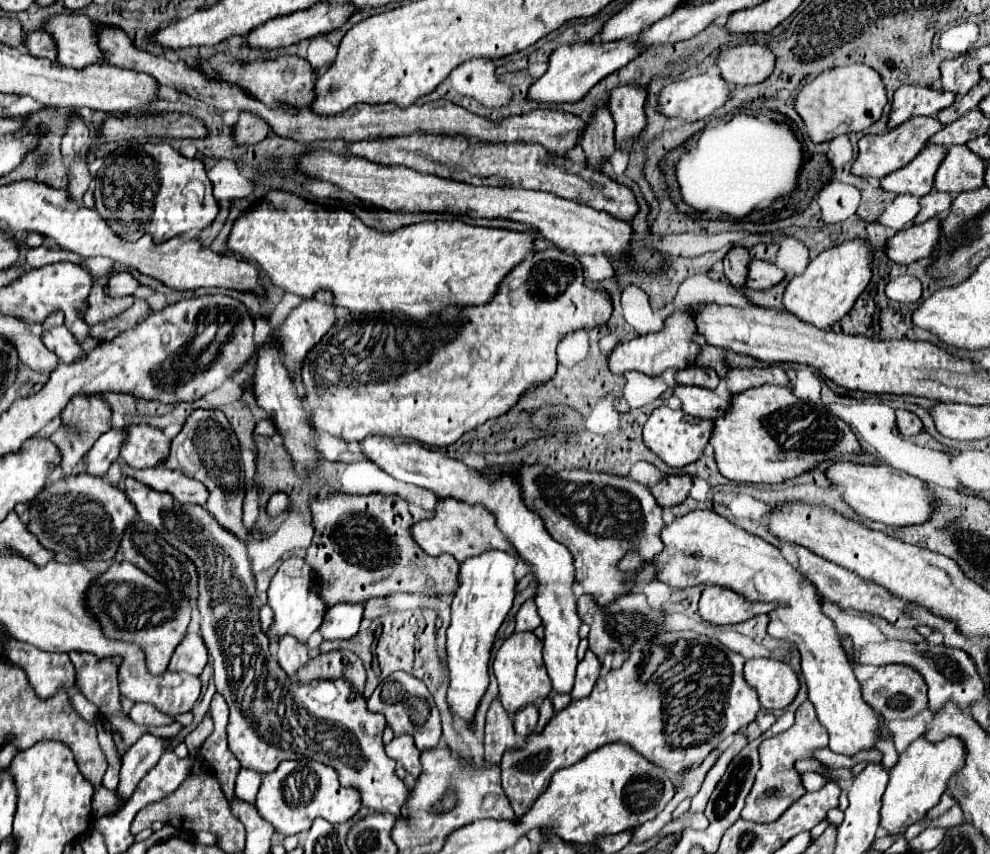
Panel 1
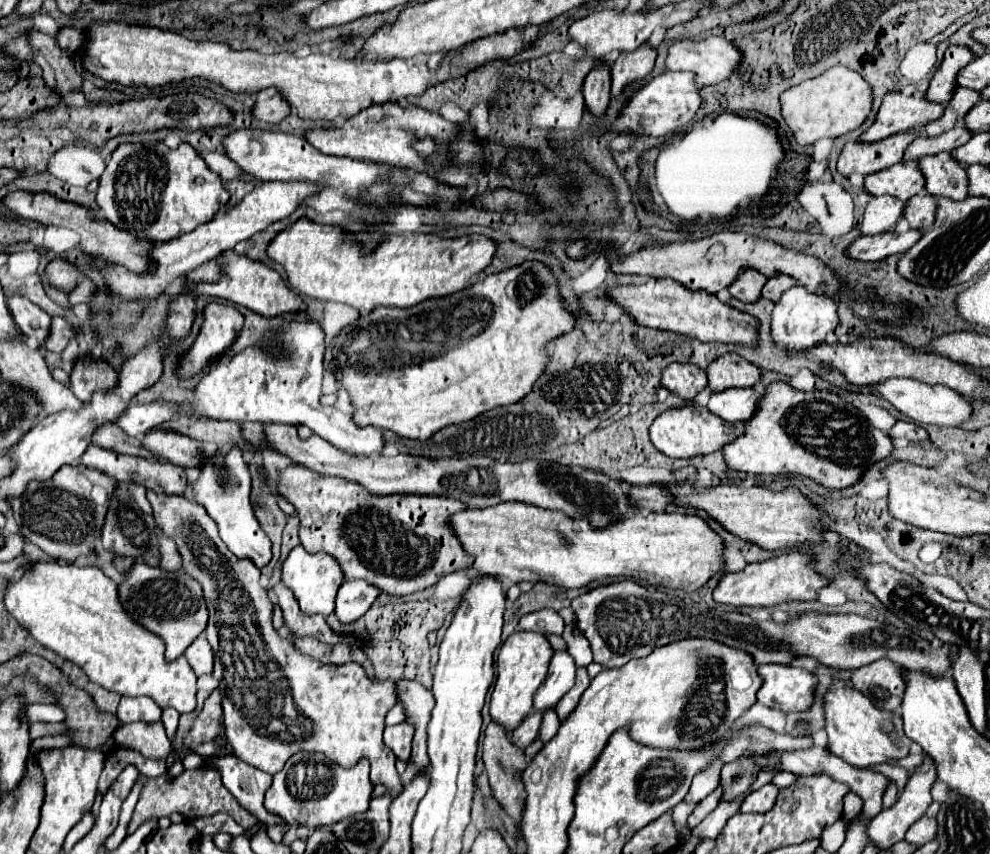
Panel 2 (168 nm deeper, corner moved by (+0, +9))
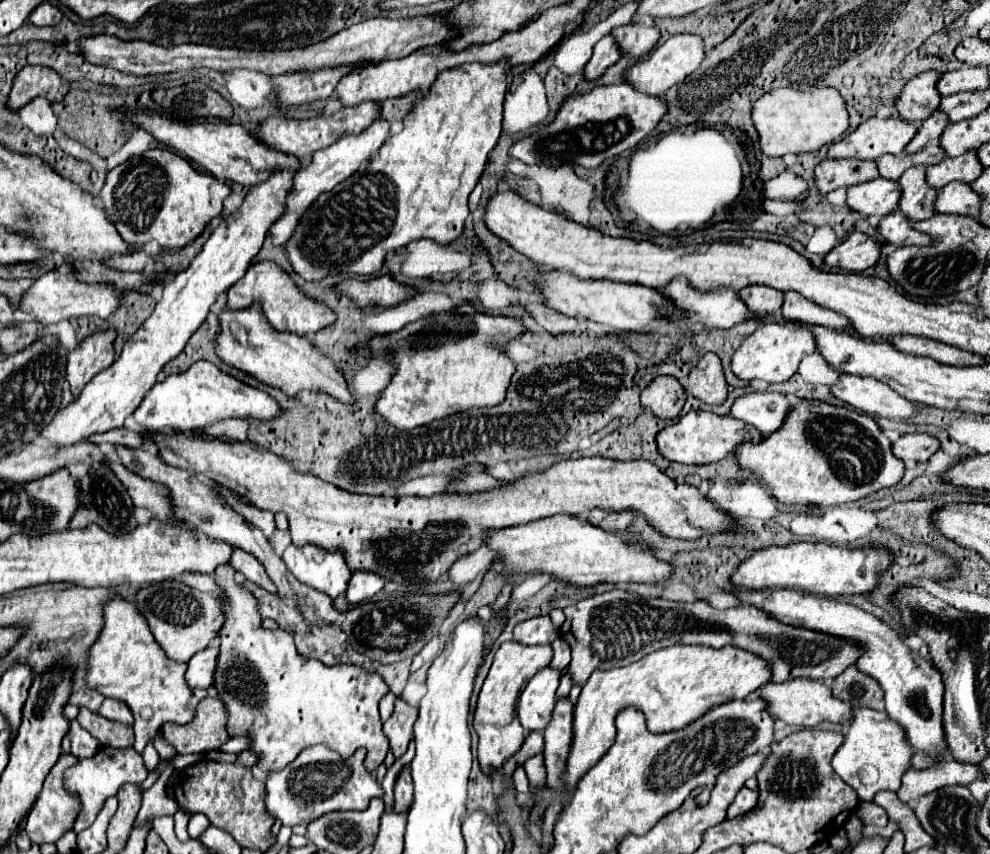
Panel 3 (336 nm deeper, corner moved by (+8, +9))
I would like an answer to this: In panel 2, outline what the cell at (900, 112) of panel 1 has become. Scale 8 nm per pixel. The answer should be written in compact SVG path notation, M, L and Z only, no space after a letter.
M888 92L876 114L874 124L858 136L858 142L870 144L882 138L922 128L944 114L942 104L932 104L926 98L904 96L902 92Z

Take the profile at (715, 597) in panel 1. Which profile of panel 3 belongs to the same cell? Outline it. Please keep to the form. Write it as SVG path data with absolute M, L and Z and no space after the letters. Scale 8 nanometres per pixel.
M792 542L788 546L770 546L754 552L750 558L740 562L730 582L744 590L766 590L766 588L794 588L818 596L840 596L840 594L864 594L876 586L876 576L890 564L888 550L862 548L848 550L822 542Z

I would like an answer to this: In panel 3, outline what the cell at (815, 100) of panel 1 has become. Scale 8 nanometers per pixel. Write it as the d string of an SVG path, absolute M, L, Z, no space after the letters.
M814 86L804 92L794 88L772 90L754 104L752 120L760 134L762 152L768 156L784 156L790 152L818 150L824 144L832 144L834 140L838 140L850 126L846 100L832 86L826 86L826 88Z

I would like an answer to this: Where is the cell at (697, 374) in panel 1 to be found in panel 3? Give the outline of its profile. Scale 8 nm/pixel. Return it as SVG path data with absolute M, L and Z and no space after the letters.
M656 376L642 390L642 406L660 418L676 418L686 402L686 390L674 376Z

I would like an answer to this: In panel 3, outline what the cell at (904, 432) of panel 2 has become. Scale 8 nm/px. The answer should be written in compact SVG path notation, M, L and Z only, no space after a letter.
M904 434L892 444L894 456L904 462L924 462L938 448L940 448L940 442L928 434Z

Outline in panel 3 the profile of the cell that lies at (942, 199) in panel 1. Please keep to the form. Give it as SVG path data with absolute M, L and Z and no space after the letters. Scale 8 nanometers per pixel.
M892 212L884 216L884 220L878 226L882 234L882 242L888 246L908 246L908 244L932 244L932 238L926 232L918 232L912 228L912 222L900 212Z

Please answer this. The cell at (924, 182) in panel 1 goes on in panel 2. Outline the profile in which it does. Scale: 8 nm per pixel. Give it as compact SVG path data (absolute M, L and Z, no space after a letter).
M898 162L896 166L890 166L882 172L870 174L864 178L864 190L872 196L894 196L902 202L910 200L918 192L924 190L924 176L918 170L918 162Z

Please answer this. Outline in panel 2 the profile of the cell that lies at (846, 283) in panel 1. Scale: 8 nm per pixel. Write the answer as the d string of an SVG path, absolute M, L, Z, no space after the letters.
M794 286L776 304L772 318L770 318L770 336L776 346L780 346L788 356L790 354L800 354L806 352L822 342L826 342L826 336L834 332L838 324L838 314L836 314L838 304L824 296L824 294L810 294L806 292L804 286Z

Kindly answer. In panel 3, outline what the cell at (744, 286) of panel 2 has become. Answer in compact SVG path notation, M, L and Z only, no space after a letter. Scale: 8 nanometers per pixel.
M758 284L742 288L738 296L748 306L748 310L756 314L776 312L780 310L780 302L782 302L782 294L778 294L778 290L770 286L758 286Z

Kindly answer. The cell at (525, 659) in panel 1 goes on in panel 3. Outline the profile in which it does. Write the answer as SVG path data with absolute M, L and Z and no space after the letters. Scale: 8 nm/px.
M516 640L504 642L496 654L492 668L484 680L484 686L478 696L478 706L474 712L474 730L480 738L478 744L478 760L480 768L484 774L488 774L490 768L500 768L506 758L510 758L518 746L522 746L524 738L524 728L518 722L518 712L516 712L516 702L526 686L526 682L542 668L548 666L552 660L552 648L550 646L526 646Z

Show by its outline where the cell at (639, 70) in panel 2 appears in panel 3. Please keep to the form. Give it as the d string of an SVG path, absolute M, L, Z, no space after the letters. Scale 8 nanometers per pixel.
M634 22L634 24L614 28L612 36L624 56L642 58L654 48L654 44L660 38L660 32L656 26L648 26L644 22Z

